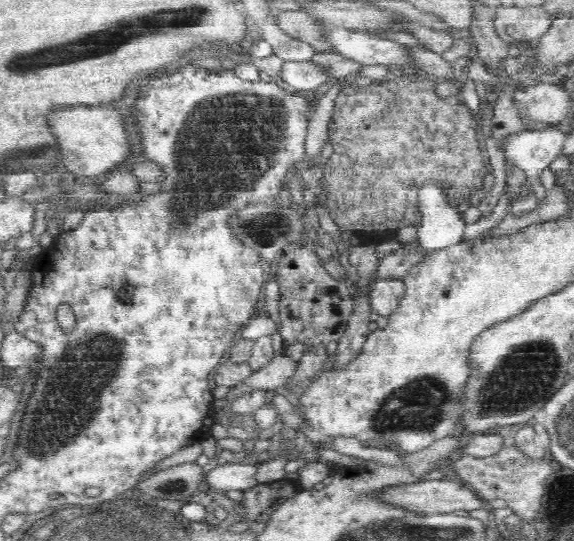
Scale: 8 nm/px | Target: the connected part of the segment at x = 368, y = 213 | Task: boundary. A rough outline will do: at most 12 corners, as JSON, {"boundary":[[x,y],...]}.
{"boundary":[[415,73],[336,97],[321,187],[341,230],[419,226],[492,171],[478,118]]}

